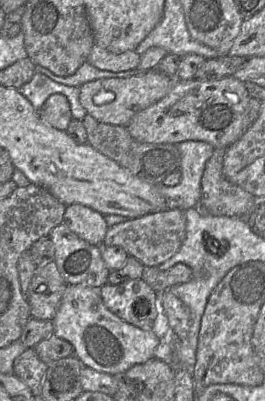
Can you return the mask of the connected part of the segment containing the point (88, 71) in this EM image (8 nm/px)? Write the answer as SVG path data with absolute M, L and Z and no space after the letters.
M88 62L83 63L73 75L67 77L57 76L41 65L36 65L35 69L36 72L46 75L57 83L78 88L86 82L99 78L127 78L144 73L139 68L121 72L104 71L92 66Z

